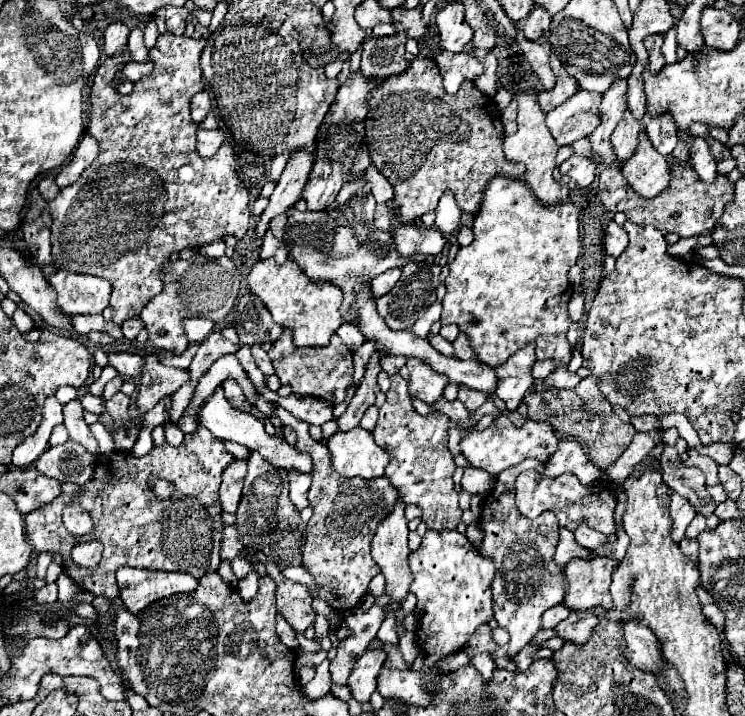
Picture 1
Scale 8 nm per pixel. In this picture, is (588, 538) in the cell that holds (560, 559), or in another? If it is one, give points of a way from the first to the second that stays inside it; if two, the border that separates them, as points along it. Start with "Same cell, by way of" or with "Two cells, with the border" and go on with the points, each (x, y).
Two cells, with the border (574, 532), (574, 536), (577, 540), (577, 543), (581, 547), (585, 547), (585, 549), (588, 549), (591, 554)

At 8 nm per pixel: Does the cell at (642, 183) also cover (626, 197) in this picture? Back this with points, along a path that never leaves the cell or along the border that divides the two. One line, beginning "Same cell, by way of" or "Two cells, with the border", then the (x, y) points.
Two cells, with the border (620, 166), (620, 170), (629, 182), (629, 185), (639, 195), (652, 199), (670, 185), (672, 177), (671, 159)

